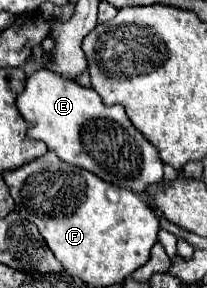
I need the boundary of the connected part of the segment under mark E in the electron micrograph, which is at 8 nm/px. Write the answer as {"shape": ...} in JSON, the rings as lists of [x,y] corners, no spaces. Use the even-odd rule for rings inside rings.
{"shape":[[[39,69],[27,77],[25,89],[17,95],[17,109],[29,125],[31,139],[43,141],[59,159],[83,167],[103,181],[135,193],[163,181],[163,163],[155,147],[135,131],[123,107],[107,107],[91,87],[83,87],[51,69]]]}

